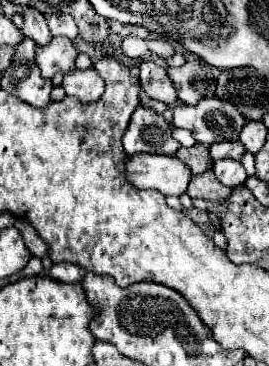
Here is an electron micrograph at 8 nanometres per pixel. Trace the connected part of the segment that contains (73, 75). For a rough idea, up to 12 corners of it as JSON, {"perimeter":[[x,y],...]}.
{"perimeter":[[73,68],[63,78],[67,96],[89,104],[101,98],[95,68]]}

